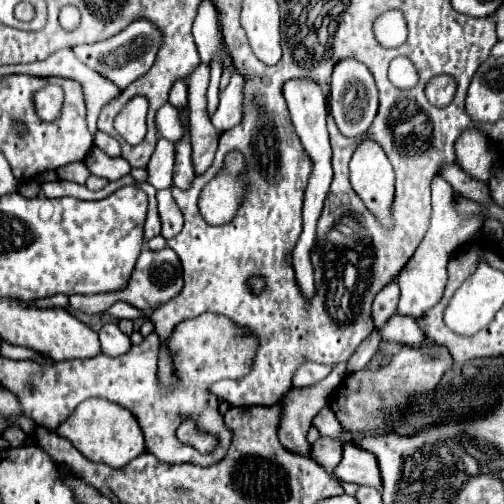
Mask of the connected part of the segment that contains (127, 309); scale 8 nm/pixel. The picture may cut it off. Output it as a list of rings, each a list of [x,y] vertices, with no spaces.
[[[116,303],[116,305],[112,305],[110,309],[108,309],[108,313],[112,315],[112,317],[116,317],[116,319],[136,319],[136,317],[142,317],[144,313],[140,313],[138,309],[132,309],[132,305],[128,305],[128,303]]]

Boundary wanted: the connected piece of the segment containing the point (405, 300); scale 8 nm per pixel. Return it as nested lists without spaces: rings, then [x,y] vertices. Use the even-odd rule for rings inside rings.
[[[439,174],[436,175],[432,179],[432,221],[430,221],[428,233],[422,239],[422,243],[418,245],[418,249],[412,255],[412,259],[408,261],[408,265],[402,269],[398,276],[400,287],[398,313],[418,318],[442,299],[446,283],[448,283],[448,269],[446,269],[448,253],[452,249],[464,245],[464,241],[480,227],[482,227],[482,223],[478,219],[466,221],[454,211],[454,191],[444,179],[440,179]]]

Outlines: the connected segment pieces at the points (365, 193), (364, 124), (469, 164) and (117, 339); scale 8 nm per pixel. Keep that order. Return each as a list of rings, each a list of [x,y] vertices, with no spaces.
[[[366,139],[352,155],[350,183],[364,205],[382,225],[390,225],[390,205],[394,199],[394,171],[384,149]]]
[[[344,59],[334,67],[332,85],[330,85],[330,113],[336,119],[336,125],[344,137],[362,137],[370,129],[376,111],[378,111],[378,95],[372,73],[366,65],[354,59]]]
[[[472,127],[458,137],[456,159],[458,159],[458,165],[470,177],[488,183],[496,165],[498,165],[498,161],[500,161],[500,153],[496,153],[491,148],[482,131]]]
[[[106,323],[102,325],[102,329],[98,331],[100,335],[100,345],[102,345],[102,353],[116,357],[116,355],[124,355],[130,347],[132,341],[128,335],[124,335],[116,323]]]

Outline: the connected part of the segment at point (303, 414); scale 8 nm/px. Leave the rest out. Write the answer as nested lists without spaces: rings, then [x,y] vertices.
[[[340,363],[332,369],[332,373],[322,379],[320,383],[312,385],[312,387],[302,387],[302,389],[296,389],[292,387],[286,395],[282,395],[282,399],[278,401],[280,405],[280,425],[278,425],[278,439],[280,443],[292,451],[292,453],[300,453],[300,455],[310,455],[310,445],[306,443],[306,433],[310,429],[310,423],[312,423],[312,413],[318,413],[322,407],[328,407],[332,397],[334,397],[334,391],[336,387],[340,385],[342,377],[344,377],[344,371],[346,371],[346,363]]]

